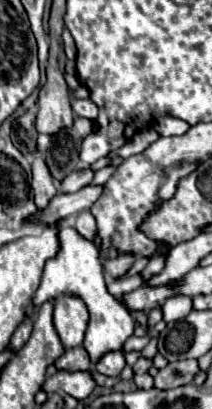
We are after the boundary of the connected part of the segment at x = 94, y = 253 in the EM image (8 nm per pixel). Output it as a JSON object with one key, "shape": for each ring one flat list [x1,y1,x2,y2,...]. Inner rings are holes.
{"shape":[[58,224,58,228,60,228,60,242,62,242,62,250,58,252,58,258,52,258,50,262,46,262,46,266,44,266,44,276,42,276,42,282,40,282,40,288,38,288,38,292,36,292,36,296,34,296,34,300,32,300,33,306,38,308,38,306,42,306,44,302,50,302,52,298,56,298,56,296,62,296,62,294,74,294,74,296,80,296,82,300,84,300,84,304,88,306,88,312,90,312,90,326,88,326,88,330,86,330,86,336,84,336,84,350,90,354,90,360,96,364,96,362,100,362,100,358,104,356,104,354,108,354,108,352,116,352,116,350,120,350,122,348,122,344,134,334,134,318,130,316,130,312,114,298,114,296,110,296,108,294,108,290,106,290,106,284,104,284,104,272,102,272,102,262,100,262,100,258,98,258,98,248,92,244,92,242,88,242,86,238,82,238,74,228,62,228,60,224]]}

